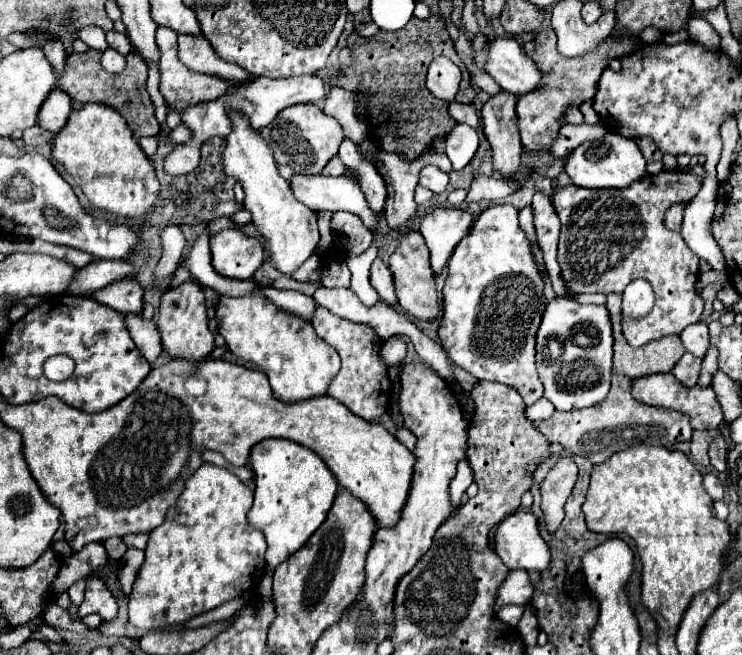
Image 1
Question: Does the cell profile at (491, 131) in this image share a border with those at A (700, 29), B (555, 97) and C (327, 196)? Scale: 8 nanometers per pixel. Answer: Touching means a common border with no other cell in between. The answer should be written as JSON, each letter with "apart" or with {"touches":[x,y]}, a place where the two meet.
{"A":"apart","B":{"touches":[517,123]},"C":"apart"}

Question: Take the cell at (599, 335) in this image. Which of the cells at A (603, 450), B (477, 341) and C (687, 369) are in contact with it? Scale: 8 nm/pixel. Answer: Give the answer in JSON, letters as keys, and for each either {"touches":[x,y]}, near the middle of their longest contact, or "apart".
{"A":{"touches":[590,405]},"B":{"touches":[535,353]},"C":"apart"}

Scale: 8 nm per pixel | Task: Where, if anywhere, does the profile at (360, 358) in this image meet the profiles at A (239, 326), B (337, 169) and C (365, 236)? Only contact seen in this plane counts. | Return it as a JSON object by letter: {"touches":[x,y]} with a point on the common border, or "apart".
{"A":{"touches":[333,348]},"B":"apart","C":"apart"}

